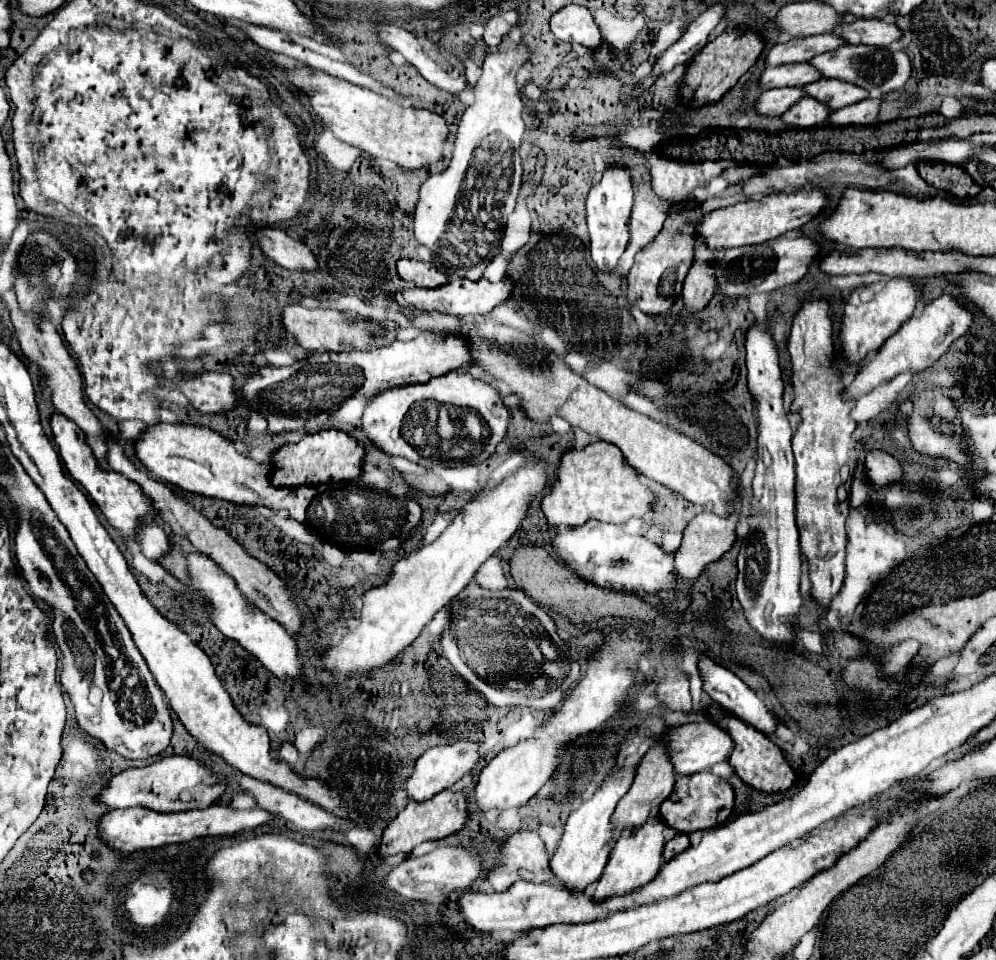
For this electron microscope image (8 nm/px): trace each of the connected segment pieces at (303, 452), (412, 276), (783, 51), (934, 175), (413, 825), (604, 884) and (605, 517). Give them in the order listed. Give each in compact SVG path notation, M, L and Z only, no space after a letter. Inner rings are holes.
M320 430L314 434L304 436L298 444L286 444L280 446L272 454L272 484L276 486L288 486L288 484L330 484L340 480L354 480L360 476L360 464L362 464L362 446L350 438L344 432L336 430Z
M402 258L396 262L396 270L404 282L412 282L418 288L436 288L446 282L446 276L434 264L428 262Z
M820 34L820 36L806 36L806 38L792 38L788 42L780 42L772 46L772 50L766 54L764 62L768 66L780 66L780 64L792 64L792 62L806 62L812 56L824 54L832 48L842 46L844 40L832 34Z
M918 162L918 174L936 190L944 194L964 200L980 194L980 186L972 182L972 178L964 172L964 168L946 162Z
M444 790L436 796L432 796L426 802L410 802L382 832L382 842L378 846L378 854L394 856L394 854L406 854L414 846L428 842L428 840L440 840L456 830L460 830L466 822L466 798L460 792Z
M650 816L640 828L624 828L614 850L610 852L608 864L602 872L602 878L596 884L592 900L604 902L612 896L626 896L628 892L636 892L636 888L648 884L648 880L654 880L662 866L662 848L666 844L664 830L668 830L668 826L658 816Z
M594 442L582 450L566 450L556 470L556 480L546 496L540 500L540 508L550 526L576 526L588 518L622 524L626 520L642 518L654 500L652 490L638 482L636 470L630 468L620 450L610 442Z

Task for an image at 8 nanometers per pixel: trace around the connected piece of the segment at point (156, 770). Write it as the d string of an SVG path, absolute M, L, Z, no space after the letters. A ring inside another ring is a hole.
M166 756L144 768L128 768L112 776L96 796L98 804L108 810L146 806L156 812L184 812L194 808L208 808L224 792L224 778L204 768L188 756Z

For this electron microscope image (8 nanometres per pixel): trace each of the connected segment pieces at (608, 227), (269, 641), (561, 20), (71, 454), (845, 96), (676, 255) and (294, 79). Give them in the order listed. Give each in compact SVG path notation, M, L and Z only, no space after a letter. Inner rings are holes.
M608 168L602 180L590 190L586 200L586 222L590 232L590 254L598 270L610 274L616 270L616 262L628 244L628 216L632 210L632 182L624 168Z
M176 546L160 560L160 564L164 568L168 568L170 572L174 572L182 582L186 580L186 570L192 574L192 586L198 588L202 594L206 594L206 598L210 600L212 608L214 608L214 618L212 622L216 624L216 628L236 640L238 644L242 644L248 652L252 652L272 674L276 674L278 678L296 678L300 674L300 660L298 660L298 652L296 652L296 644L290 638L290 634L270 616L266 614L254 614L254 618L250 616L240 590L236 588L236 584L232 582L232 578L228 574L224 574L210 558L202 556L200 552L194 552L190 556L186 556L182 550L178 550Z
M564 6L550 18L550 30L564 42L576 42L590 50L598 50L602 44L600 30L586 6Z
M54 412L52 418L50 418L50 426L52 426L52 432L54 432L54 442L58 446L58 452L60 452L62 460L64 460L70 476L90 494L90 498L98 504L98 508L102 510L102 514L106 516L106 520L116 530L124 532L130 540L134 540L136 532L138 532L138 526L140 526L140 518L142 516L156 516L156 512L150 506L150 500L142 494L140 486L134 484L134 482L130 482L122 474L102 472L96 466L96 458L94 458L90 446L86 444L82 430L72 420L68 420L66 416L62 416L60 412Z
M820 78L812 84L806 84L802 86L806 96L812 96L816 100L820 100L822 104L828 104L828 108L832 110L838 110L838 108L844 108L844 106L850 106L858 100L864 100L868 98L868 92L854 86L854 84L848 84L848 82L842 82L842 80L826 80L826 78Z
M684 202L684 204L676 204L672 206L672 214L670 218L664 222L662 232L654 238L654 242L650 242L642 252L636 254L634 258L634 266L628 274L628 300L642 310L644 314L650 316L660 316L664 312L668 312L674 302L678 300L678 294L682 292L682 282L686 278L688 268L692 266L692 258L694 258L694 226L692 222L688 222L684 216L680 216L678 212L682 208L696 208L698 202Z
M308 66L284 68L284 72L288 76L288 82L308 96L308 102L316 112L320 124L332 130L338 140L374 158L392 160L406 170L418 170L430 162L440 160L442 144L448 134L448 126L442 116L406 102L380 96L368 88L356 86Z

